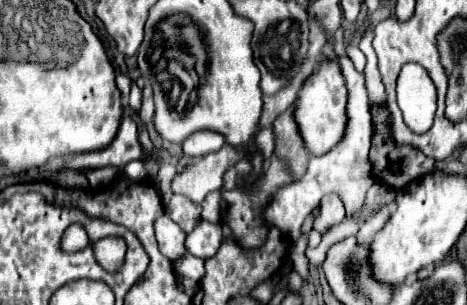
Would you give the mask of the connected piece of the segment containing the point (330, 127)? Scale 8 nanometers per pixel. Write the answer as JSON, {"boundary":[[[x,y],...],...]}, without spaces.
{"boundary":[[[336,59],[320,61],[320,65],[304,79],[294,101],[294,121],[304,147],[314,155],[328,153],[342,139],[346,123],[346,85]]]}

